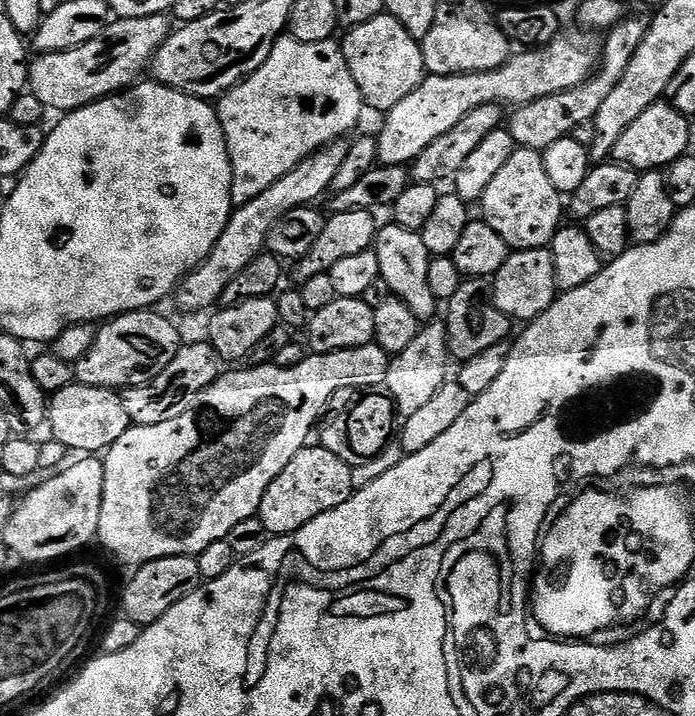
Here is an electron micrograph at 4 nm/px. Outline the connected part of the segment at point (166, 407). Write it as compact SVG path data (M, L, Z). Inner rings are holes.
M185 343L178 350L178 354L174 354L170 366L162 370L162 374L158 374L142 386L123 389L126 412L137 424L153 424L166 419L167 416L176 416L182 410L186 410L186 406L199 392L206 390L214 381L219 380L221 375L222 361L220 355L212 349L211 344Z

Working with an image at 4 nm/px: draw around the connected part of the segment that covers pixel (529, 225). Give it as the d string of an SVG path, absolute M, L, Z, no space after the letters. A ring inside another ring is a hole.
M517 147L510 162L494 174L494 182L486 186L486 194L482 201L482 218L508 244L509 249L525 252L531 248L548 248L556 232L562 227L560 220L566 216L566 204L562 194L554 190L550 177L546 174L546 166L541 153L532 148Z

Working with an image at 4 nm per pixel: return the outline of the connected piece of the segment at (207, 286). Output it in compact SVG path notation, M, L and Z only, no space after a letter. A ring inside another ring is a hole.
M343 139L334 140L327 148L319 148L317 152L298 162L298 166L290 170L290 174L278 178L278 182L262 190L258 198L239 205L228 219L226 230L222 230L222 234L216 237L214 250L210 250L208 257L176 285L174 301L176 300L177 306L188 312L200 312L208 307L211 309L219 301L222 290L226 290L226 286L230 286L230 282L234 282L234 278L242 274L242 270L255 256L265 251L272 224L290 210L311 205L324 191L327 193L331 189L334 174L338 174L338 166L342 166L342 158L346 158L347 153L348 144Z

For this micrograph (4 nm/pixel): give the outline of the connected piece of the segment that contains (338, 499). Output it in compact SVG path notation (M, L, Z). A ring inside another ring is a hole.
M306 446L294 458L290 458L290 466L270 482L266 494L260 503L258 513L260 520L266 522L266 530L273 537L288 536L305 528L314 518L342 506L352 497L353 486L351 476L353 465L348 464L338 454L330 454L323 446Z

